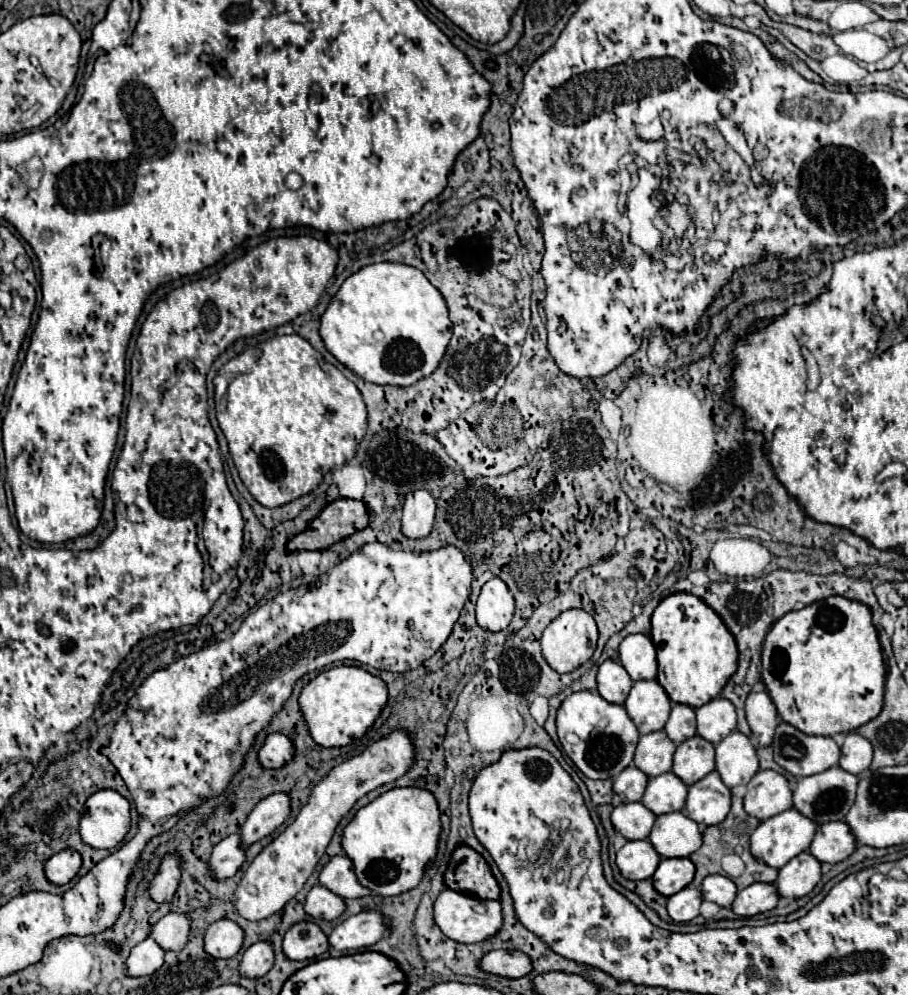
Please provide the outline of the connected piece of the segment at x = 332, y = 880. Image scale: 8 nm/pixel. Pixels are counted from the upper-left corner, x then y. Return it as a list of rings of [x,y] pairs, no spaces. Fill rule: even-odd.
[[[345,854],[333,856],[325,864],[325,868],[319,874],[319,882],[325,888],[339,894],[341,898],[361,898],[361,896],[371,894],[371,890],[367,890],[367,886],[359,886],[359,880],[355,878],[353,862]]]

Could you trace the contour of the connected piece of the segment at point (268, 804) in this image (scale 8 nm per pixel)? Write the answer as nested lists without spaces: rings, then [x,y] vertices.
[[[275,792],[263,798],[249,814],[245,826],[239,830],[243,844],[253,844],[269,834],[273,834],[291,814],[291,798],[285,792]]]

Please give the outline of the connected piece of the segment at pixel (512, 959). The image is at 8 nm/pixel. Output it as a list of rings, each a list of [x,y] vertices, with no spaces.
[[[493,950],[481,958],[479,966],[485,972],[505,978],[521,978],[533,970],[531,958],[519,950]]]

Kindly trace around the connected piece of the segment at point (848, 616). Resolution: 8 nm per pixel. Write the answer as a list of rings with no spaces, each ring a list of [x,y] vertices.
[[[831,596],[831,598],[819,600],[819,602],[813,602],[811,606],[805,606],[801,610],[787,612],[783,618],[779,618],[773,624],[771,632],[767,634],[767,638],[763,642],[763,656],[761,656],[761,660],[763,660],[763,674],[761,676],[763,676],[767,692],[771,694],[771,700],[777,706],[777,712],[779,712],[781,720],[793,724],[795,728],[803,730],[805,734],[835,736],[839,732],[853,732],[859,726],[863,726],[869,720],[873,720],[881,712],[881,708],[883,708],[883,692],[885,692],[885,674],[887,674],[887,670],[885,670],[885,662],[883,662],[879,634],[877,634],[877,628],[873,626],[873,620],[871,620],[871,608],[863,606],[863,602],[851,602],[849,598],[843,598],[843,596]]]

